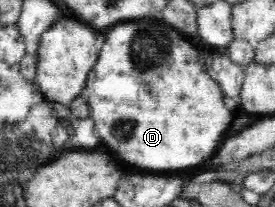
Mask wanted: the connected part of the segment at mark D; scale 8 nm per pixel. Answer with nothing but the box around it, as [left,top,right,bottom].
[83,16,235,170]

